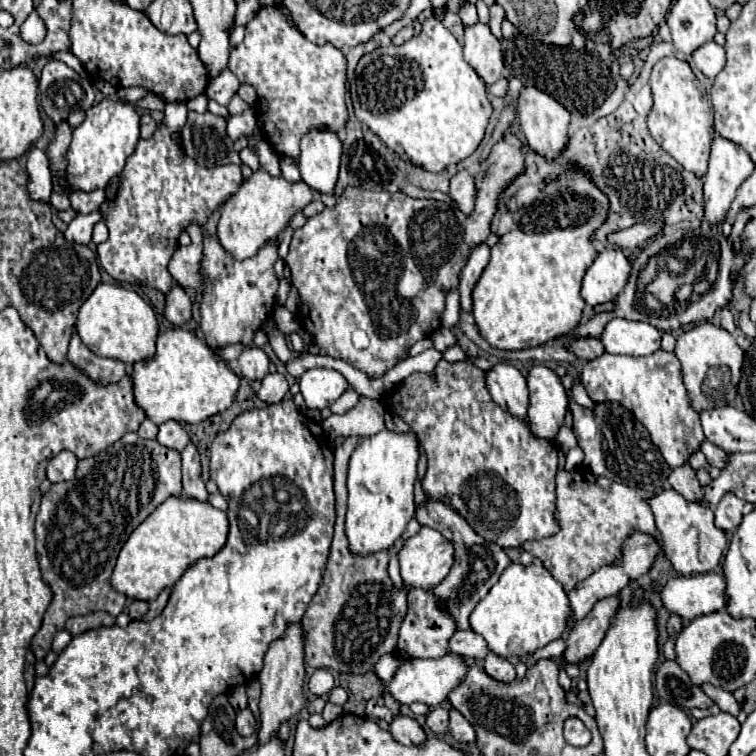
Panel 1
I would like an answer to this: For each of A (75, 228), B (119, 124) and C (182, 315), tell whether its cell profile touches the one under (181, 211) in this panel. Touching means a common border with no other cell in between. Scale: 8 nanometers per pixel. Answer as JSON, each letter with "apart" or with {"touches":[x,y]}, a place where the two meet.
{"A":{"touches":[100,215]},"B":{"touches":[128,157]},"C":{"touches":[170,289]}}

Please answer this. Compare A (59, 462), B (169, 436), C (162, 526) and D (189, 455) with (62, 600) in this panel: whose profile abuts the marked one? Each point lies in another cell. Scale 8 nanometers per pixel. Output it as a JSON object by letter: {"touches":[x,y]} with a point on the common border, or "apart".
{"A":{"touches":[72,478]},"B":{"touches":[166,446]},"C":{"touches":[127,539]},"D":{"touches":[181,474]}}

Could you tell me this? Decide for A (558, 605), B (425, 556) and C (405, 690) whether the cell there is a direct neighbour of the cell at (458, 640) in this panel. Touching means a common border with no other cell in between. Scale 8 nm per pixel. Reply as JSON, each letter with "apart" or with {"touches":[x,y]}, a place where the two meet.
{"A":{"touches":[482,637]},"B":"apart","C":{"touches":[458,653]}}

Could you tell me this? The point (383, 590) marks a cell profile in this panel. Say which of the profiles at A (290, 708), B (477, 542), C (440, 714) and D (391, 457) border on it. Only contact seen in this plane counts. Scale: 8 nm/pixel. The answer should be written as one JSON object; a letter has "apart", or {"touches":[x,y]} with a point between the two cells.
{"A":{"touches":[303,646]},"B":"apart","C":"apart","D":{"touches":[346,510]}}

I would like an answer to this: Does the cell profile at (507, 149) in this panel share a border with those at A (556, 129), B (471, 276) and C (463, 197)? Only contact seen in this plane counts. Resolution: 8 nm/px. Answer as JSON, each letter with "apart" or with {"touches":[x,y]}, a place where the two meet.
{"A":{"touches":[522,137]},"B":{"touches":[464,262]},"C":{"touches":[474,200]}}

